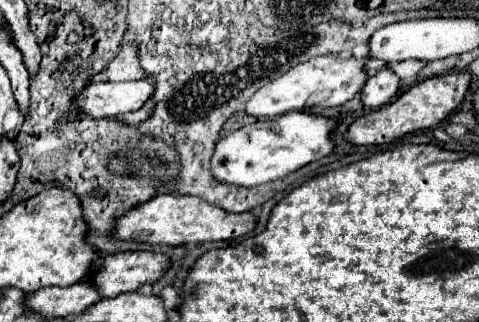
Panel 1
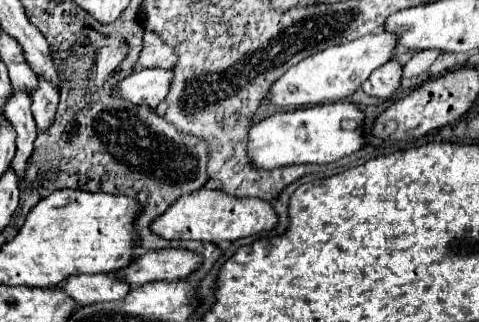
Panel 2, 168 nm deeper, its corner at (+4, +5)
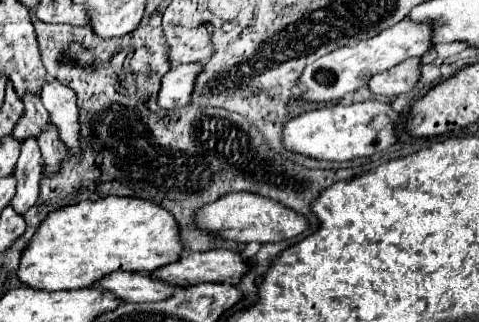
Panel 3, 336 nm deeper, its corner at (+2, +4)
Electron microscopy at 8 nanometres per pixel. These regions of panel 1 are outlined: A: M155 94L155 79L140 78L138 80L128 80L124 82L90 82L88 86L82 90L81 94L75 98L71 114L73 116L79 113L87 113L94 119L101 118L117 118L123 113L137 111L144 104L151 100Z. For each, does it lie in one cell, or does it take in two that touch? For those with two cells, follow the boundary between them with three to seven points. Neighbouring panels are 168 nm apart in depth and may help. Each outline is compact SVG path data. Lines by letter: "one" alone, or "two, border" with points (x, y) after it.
A: one

